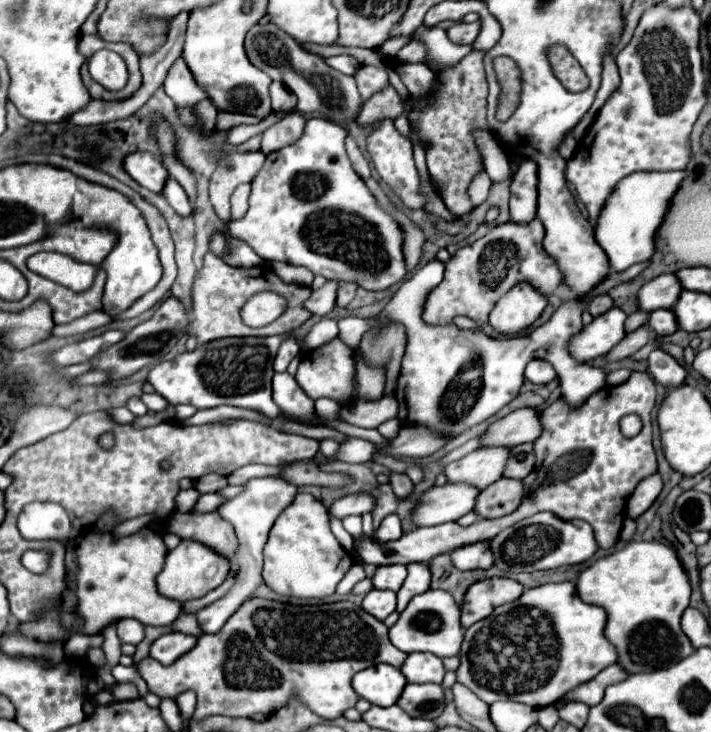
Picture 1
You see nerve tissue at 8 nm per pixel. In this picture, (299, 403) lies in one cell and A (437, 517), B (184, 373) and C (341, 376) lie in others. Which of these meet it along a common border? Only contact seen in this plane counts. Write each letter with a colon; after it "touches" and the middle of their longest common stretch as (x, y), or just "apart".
A: apart
B: touches (278, 407)
C: touches (301, 389)

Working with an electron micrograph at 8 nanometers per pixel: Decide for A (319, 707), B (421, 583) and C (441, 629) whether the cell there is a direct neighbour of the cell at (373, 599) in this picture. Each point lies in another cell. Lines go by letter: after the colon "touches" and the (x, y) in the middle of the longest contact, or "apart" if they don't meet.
A: touches (372, 615)
B: touches (395, 604)
C: touches (395, 621)

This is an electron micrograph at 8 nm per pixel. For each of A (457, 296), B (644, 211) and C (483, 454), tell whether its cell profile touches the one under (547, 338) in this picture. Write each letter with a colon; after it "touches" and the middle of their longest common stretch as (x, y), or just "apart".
A: touches (424, 318)
B: touches (623, 269)
C: apart

